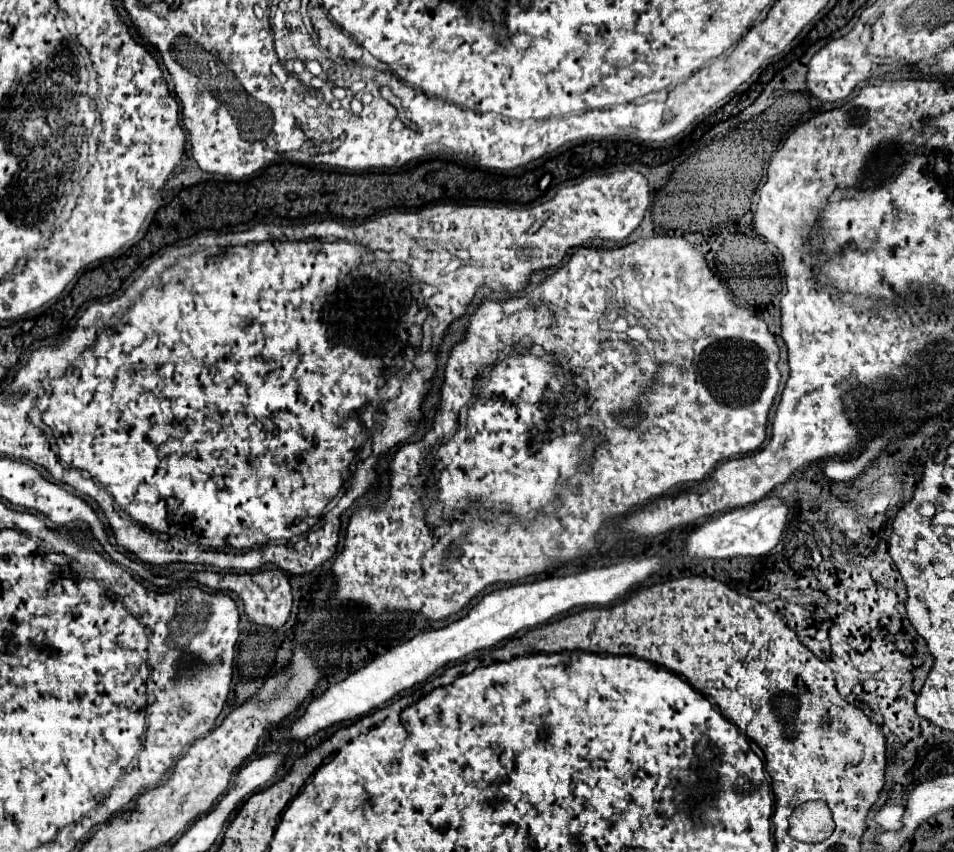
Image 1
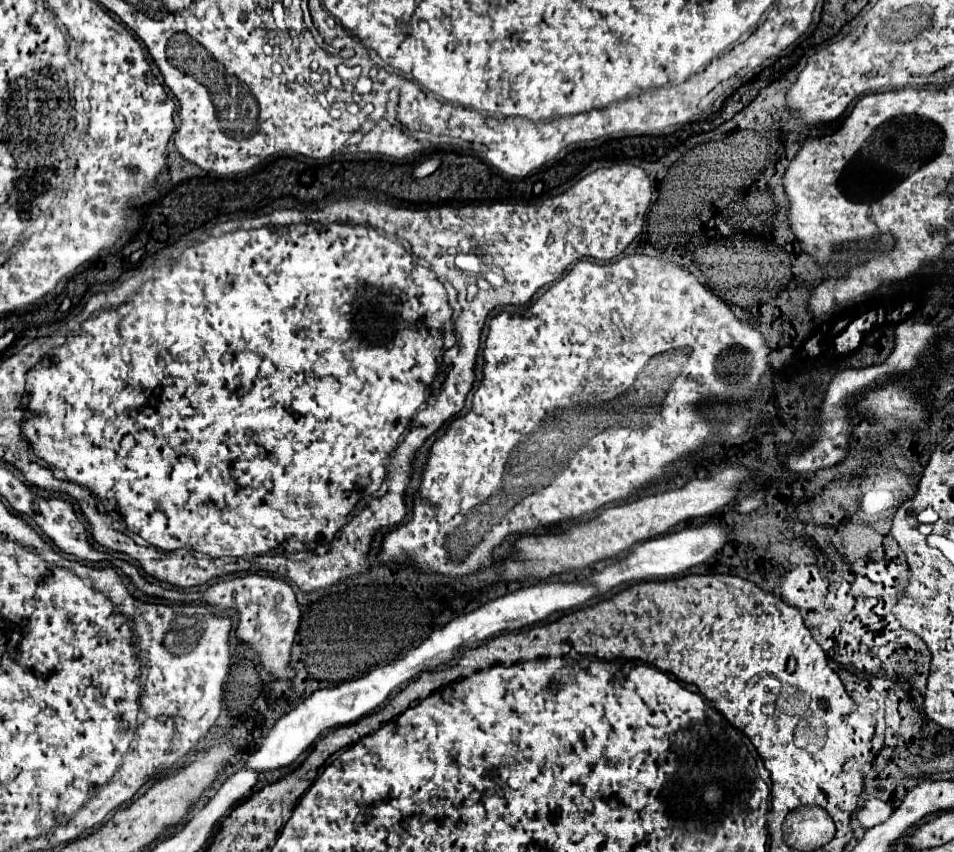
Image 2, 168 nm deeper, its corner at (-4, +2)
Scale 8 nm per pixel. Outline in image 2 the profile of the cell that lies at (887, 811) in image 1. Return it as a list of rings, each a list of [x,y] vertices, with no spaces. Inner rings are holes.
[[[867,800],[861,808],[861,812],[857,814],[861,826],[867,830],[867,828],[873,828],[881,822],[885,822],[889,816],[893,814],[893,806],[883,802],[883,800]]]

